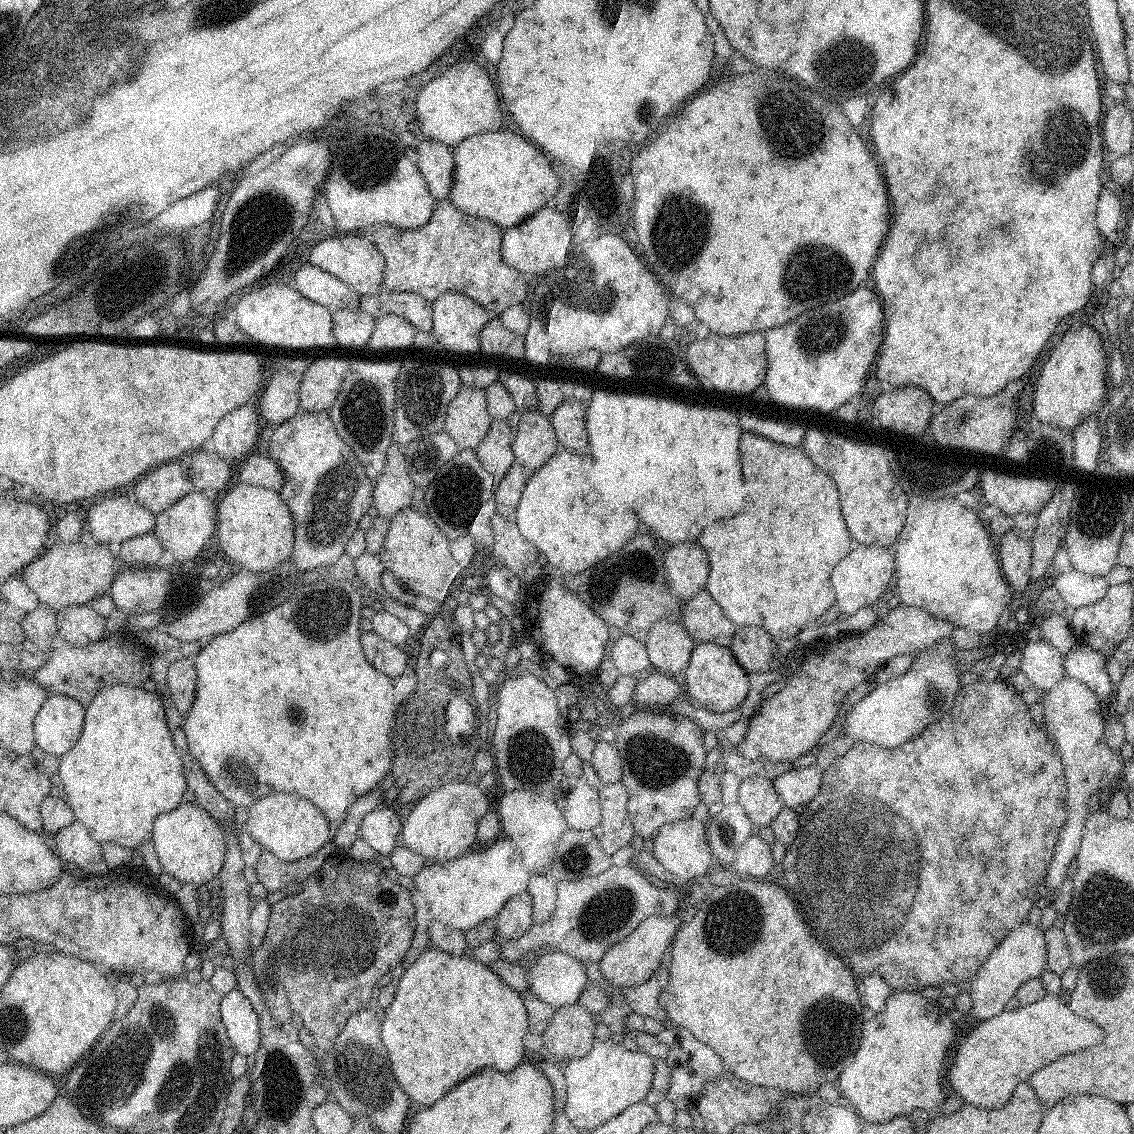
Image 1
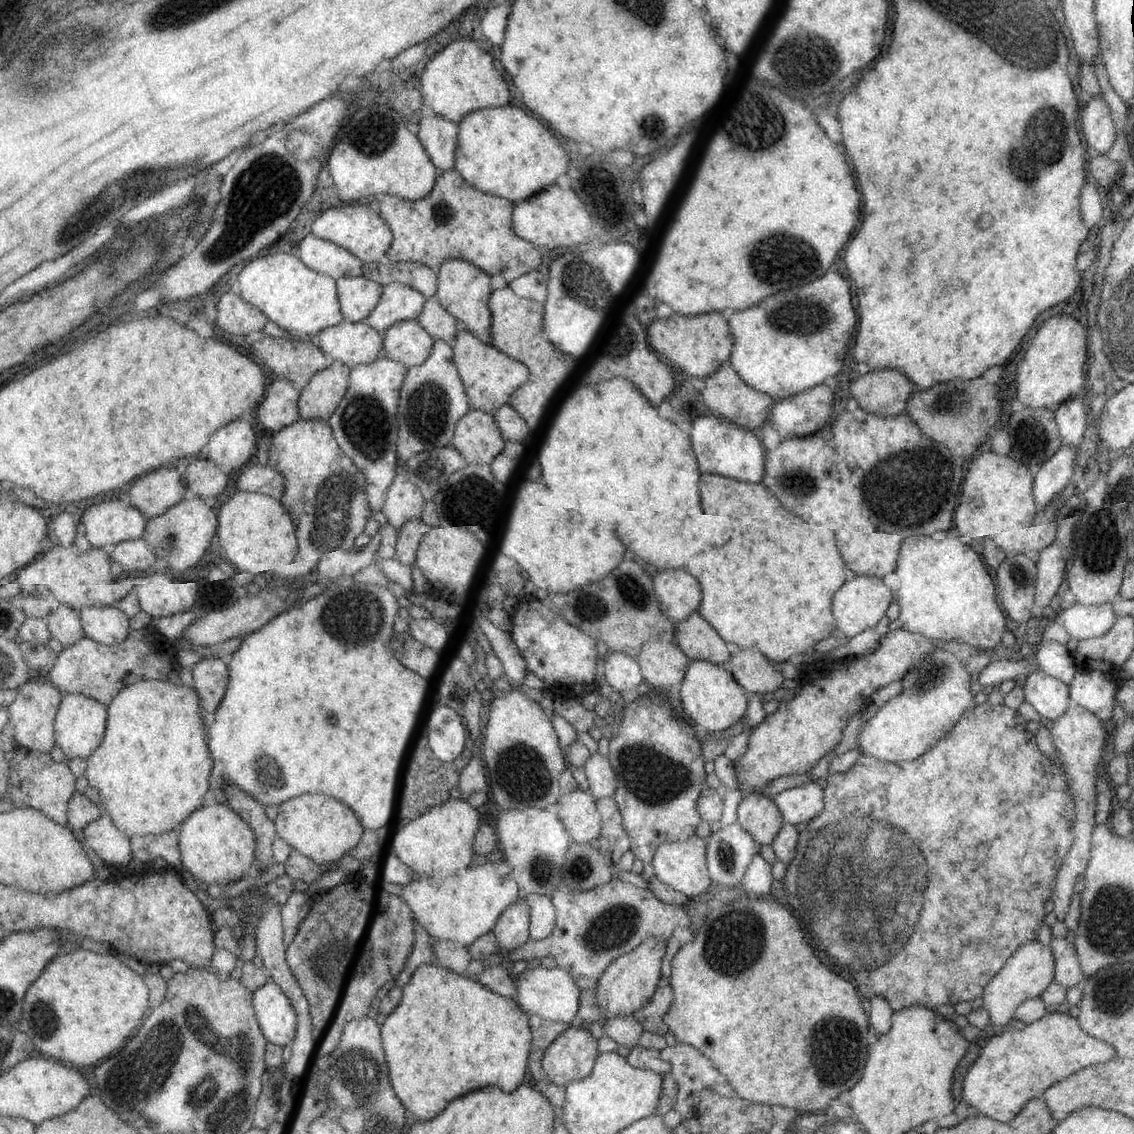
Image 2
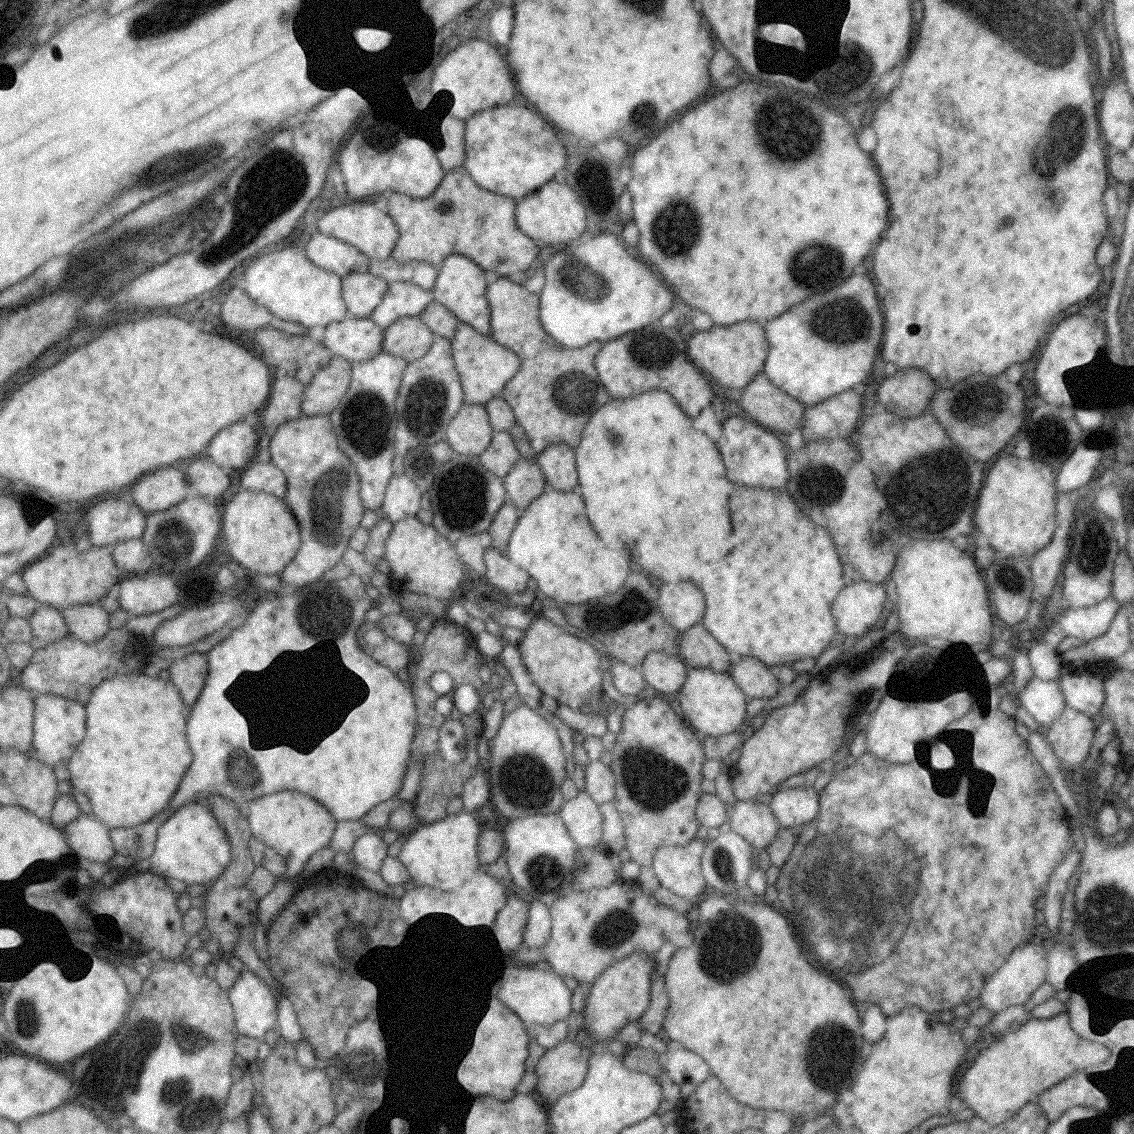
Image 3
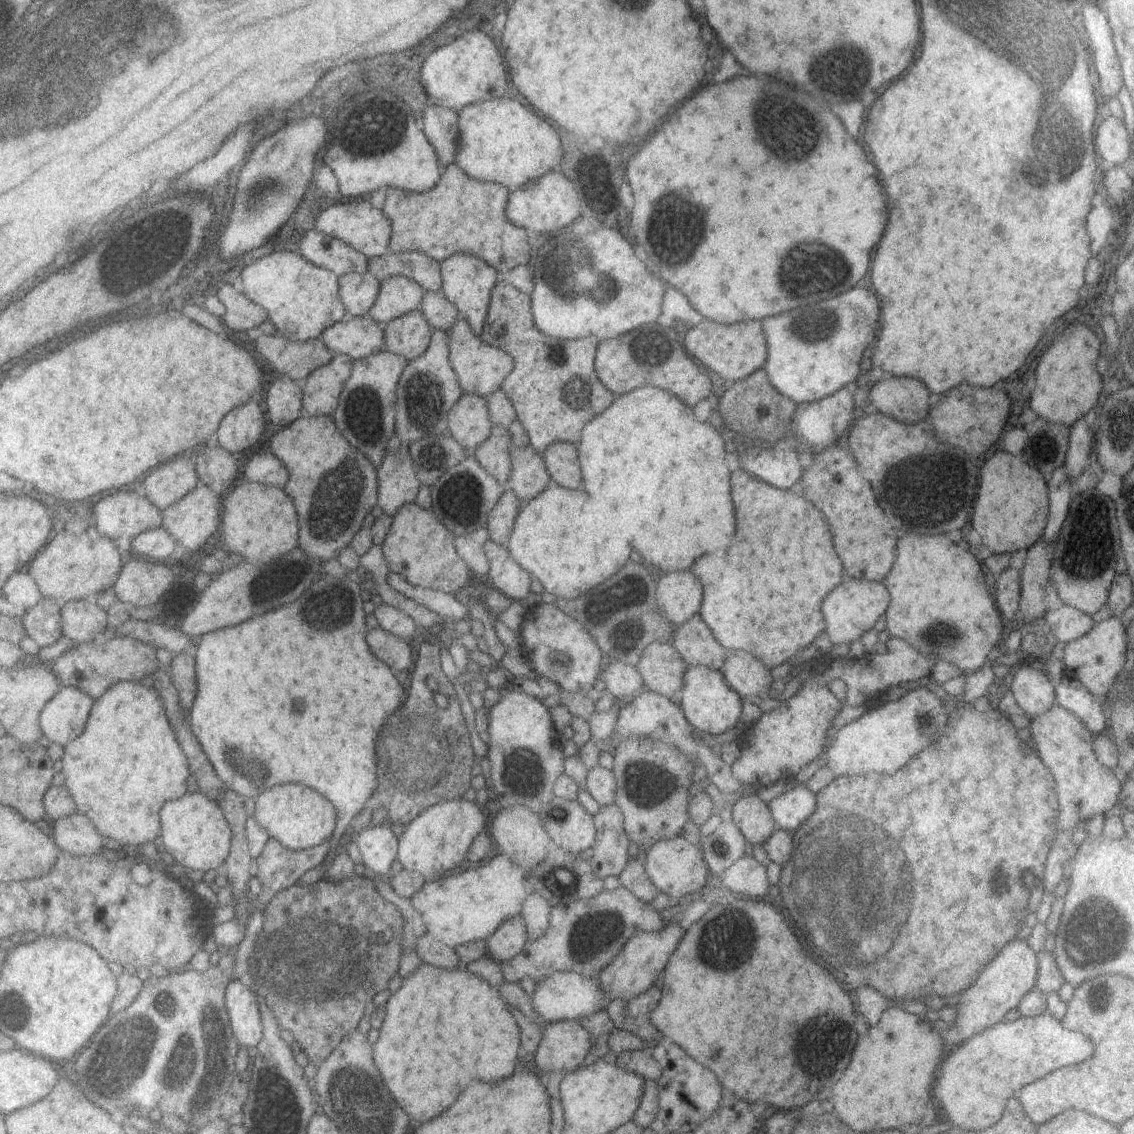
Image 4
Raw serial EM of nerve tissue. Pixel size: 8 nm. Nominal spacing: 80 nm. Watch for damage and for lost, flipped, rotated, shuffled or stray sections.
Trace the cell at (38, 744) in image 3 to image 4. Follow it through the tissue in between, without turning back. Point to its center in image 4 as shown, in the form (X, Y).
(65, 716)

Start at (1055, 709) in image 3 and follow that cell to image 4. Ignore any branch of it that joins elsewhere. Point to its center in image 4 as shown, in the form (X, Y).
(1034, 692)

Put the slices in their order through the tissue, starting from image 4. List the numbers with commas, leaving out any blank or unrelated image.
4, 1, 2, 3

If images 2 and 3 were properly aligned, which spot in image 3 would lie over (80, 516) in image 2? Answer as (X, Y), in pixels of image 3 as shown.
(86, 513)

